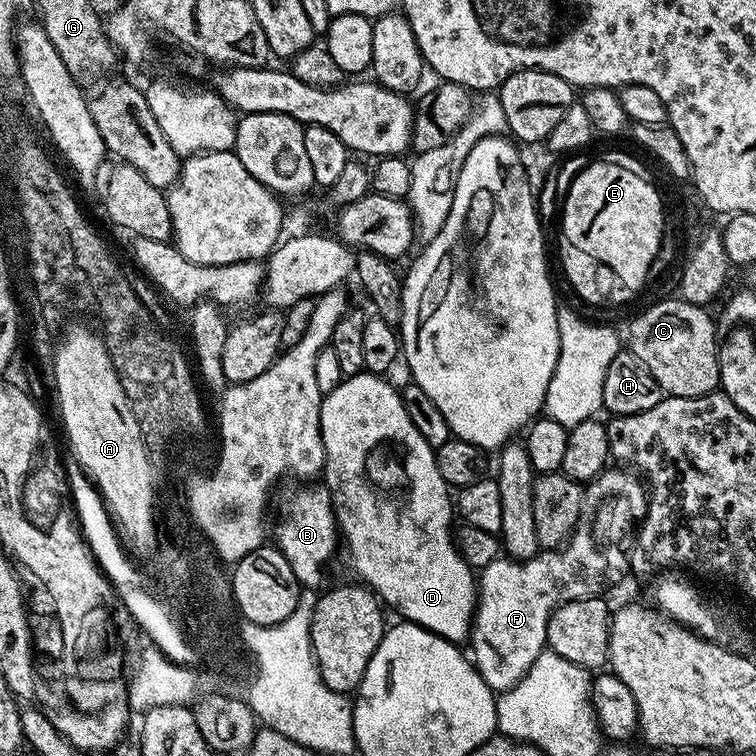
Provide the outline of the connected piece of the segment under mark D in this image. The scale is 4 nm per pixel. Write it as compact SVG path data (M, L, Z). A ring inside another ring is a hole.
M361 372L359 376L345 378L341 384L334 389L329 396L323 397L320 401L320 433L324 443L324 470L322 473L323 487L328 489L332 496L332 507L336 509L336 526L339 535L342 537L342 544L348 547L348 556L352 559L352 568L357 572L359 579L367 587L376 593L377 597L385 605L388 604L396 612L401 612L403 619L410 624L417 624L423 628L428 628L434 634L453 642L467 641L472 631L472 617L476 614L476 601L478 599L478 580L474 575L474 568L465 560L461 549L456 549L456 544L452 541L452 516L454 520L454 500L450 493L450 485L444 481L442 474L438 474L436 469L436 454L434 449L414 430L414 422L410 422L410 414L406 414L404 397L399 391L396 392L387 384L385 377L371 372ZM400 444L408 444L408 480L412 480L412 500L408 500L408 508L404 508L404 516L400 516ZM372 468L380 468L380 476L388 476L388 484L379 484L376 488L376 500L372 500Z

